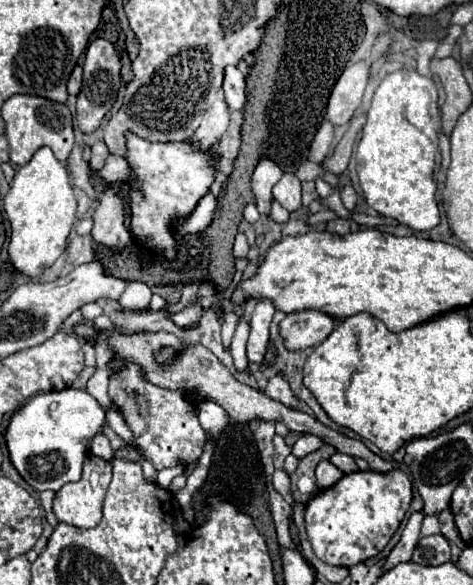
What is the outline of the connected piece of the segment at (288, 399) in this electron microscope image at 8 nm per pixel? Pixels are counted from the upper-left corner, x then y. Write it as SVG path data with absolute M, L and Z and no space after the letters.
M275 375L273 379L269 379L269 383L267 383L267 387L265 387L263 393L265 393L267 397L275 399L275 401L281 401L281 403L287 405L287 407L291 407L291 405L297 403L297 399L295 399L289 383L287 383L281 375Z

